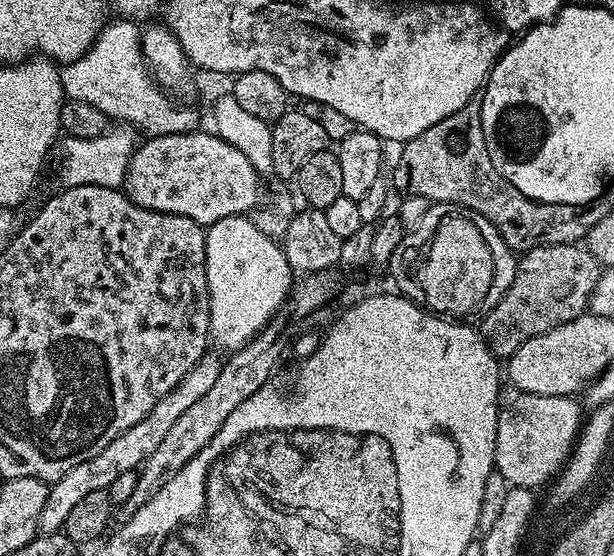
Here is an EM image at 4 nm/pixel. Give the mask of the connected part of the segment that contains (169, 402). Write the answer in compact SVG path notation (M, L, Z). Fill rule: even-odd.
M205 354L188 371L186 378L182 378L182 382L178 382L178 386L174 386L174 390L170 394L166 394L166 398L162 398L158 402L158 406L154 406L154 410L150 410L150 414L146 414L146 418L142 418L142 422L138 422L134 426L130 426L130 430L118 434L118 438L114 438L114 442L110 442L110 446L106 446L106 450L94 454L94 458L86 458L86 462L78 462L78 466L74 466L74 470L66 470L66 474L62 474L62 478L55 480L48 489L46 506L42 506L42 515L38 518L40 532L47 534L61 531L66 517L70 514L70 509L81 498L86 498L86 494L94 494L94 490L107 490L111 483L126 471L139 469L144 460L150 458L150 454L154 454L154 449L163 441L165 434L174 427L174 421L193 402L198 402L198 398L203 398L210 391L210 386L214 386L220 366L219 359L215 360L212 354Z

